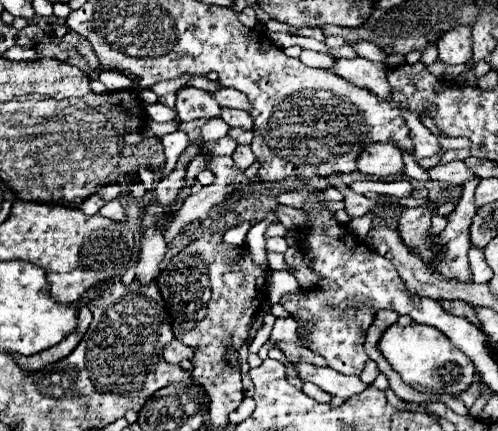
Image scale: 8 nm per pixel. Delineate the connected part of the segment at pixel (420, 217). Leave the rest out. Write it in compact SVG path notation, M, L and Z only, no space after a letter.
M434 204L422 208L404 208L398 216L398 232L406 246L410 246L426 264L434 262L432 244L424 244L424 236L430 232L430 216Z

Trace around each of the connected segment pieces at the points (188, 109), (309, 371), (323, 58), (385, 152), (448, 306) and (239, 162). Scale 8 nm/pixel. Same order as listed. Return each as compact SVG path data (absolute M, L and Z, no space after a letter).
M182 88L178 92L176 110L182 122L220 116L220 106L216 104L216 100L208 96L208 92L200 92L198 88Z
M294 364L294 370L302 382L312 382L320 386L324 392L332 396L352 398L354 394L364 392L364 384L356 376L344 376L328 366L314 366L314 364Z
M302 50L302 54L298 58L302 64L306 64L310 68L330 68L334 64L334 60L328 54L312 52L312 50Z
M370 144L364 150L364 156L360 156L358 170L378 178L402 176L404 174L402 152L392 144Z
M440 300L440 304L442 304L442 308L444 308L448 314L464 316L464 318L468 318L476 328L482 330L482 322L480 322L480 318L476 316L476 310L474 310L470 304L466 304L466 302L462 302L462 300Z
M238 146L238 148L234 150L232 158L234 158L236 166L238 166L238 168L244 168L244 170L256 160L254 154L252 154L252 148L250 148L250 146Z

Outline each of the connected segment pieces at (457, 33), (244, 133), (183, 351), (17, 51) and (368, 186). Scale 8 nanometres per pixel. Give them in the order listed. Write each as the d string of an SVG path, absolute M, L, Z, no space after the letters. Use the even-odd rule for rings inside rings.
M457 25L444 32L438 40L440 60L446 64L466 64L471 61L472 29L470 26Z
M232 128L228 134L230 134L238 144L250 144L252 138L254 138L254 132L252 132L252 130L244 130L244 128Z
M172 340L164 352L162 352L162 358L168 362L168 364L180 364L182 360L190 360L192 358L192 348L184 346L180 340Z
M12 46L10 50L6 50L6 52L2 54L2 58L8 58L8 60L34 60L34 58L36 58L36 50L34 50L34 48Z
M398 180L398 182L354 182L350 186L358 194L366 192L376 192L376 194L386 194L386 196L398 196L404 198L412 192L412 182L410 180Z

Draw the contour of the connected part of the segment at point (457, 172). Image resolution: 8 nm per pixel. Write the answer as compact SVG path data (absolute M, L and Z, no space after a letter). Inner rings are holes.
M450 162L446 166L438 164L434 168L428 170L428 174L434 178L434 180L440 180L444 184L464 184L472 178L476 178L476 174L464 164L464 162Z

